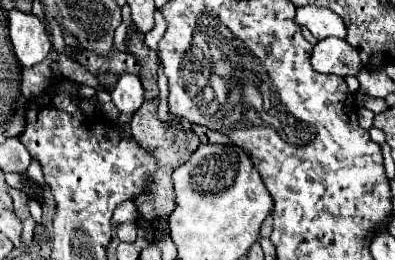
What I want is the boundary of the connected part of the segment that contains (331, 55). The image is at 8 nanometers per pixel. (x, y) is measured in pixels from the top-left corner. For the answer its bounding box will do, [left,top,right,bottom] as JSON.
[312,38,362,76]

